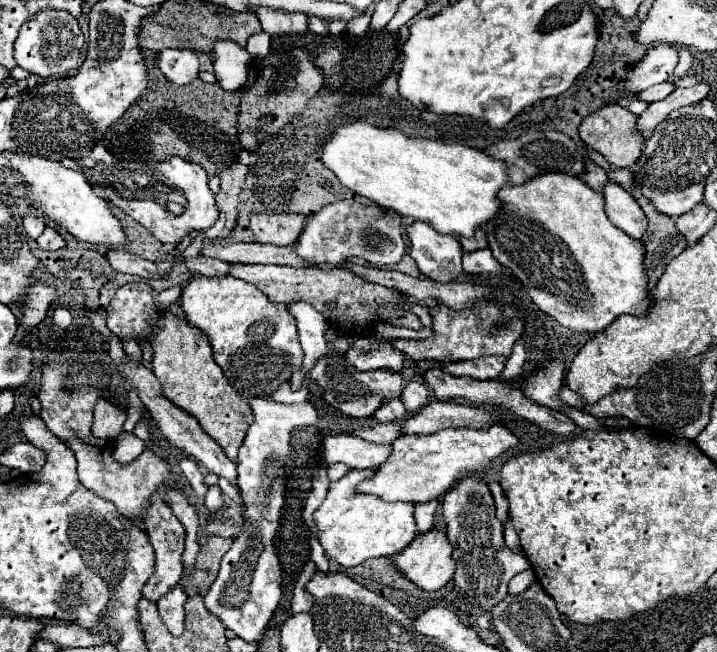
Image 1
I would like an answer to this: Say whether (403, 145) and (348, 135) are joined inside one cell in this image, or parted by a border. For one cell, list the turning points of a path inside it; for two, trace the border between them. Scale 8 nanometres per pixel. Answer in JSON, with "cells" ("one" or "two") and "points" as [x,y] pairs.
{"cells":"one","points":[[376,142]]}

